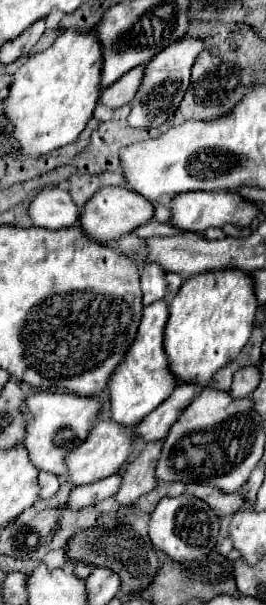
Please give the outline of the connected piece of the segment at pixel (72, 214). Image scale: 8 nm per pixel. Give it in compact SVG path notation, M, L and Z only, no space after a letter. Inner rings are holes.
M56 186L56 188L42 190L34 198L34 202L30 204L30 218L34 226L60 230L60 228L78 226L80 208L72 202L66 190Z

